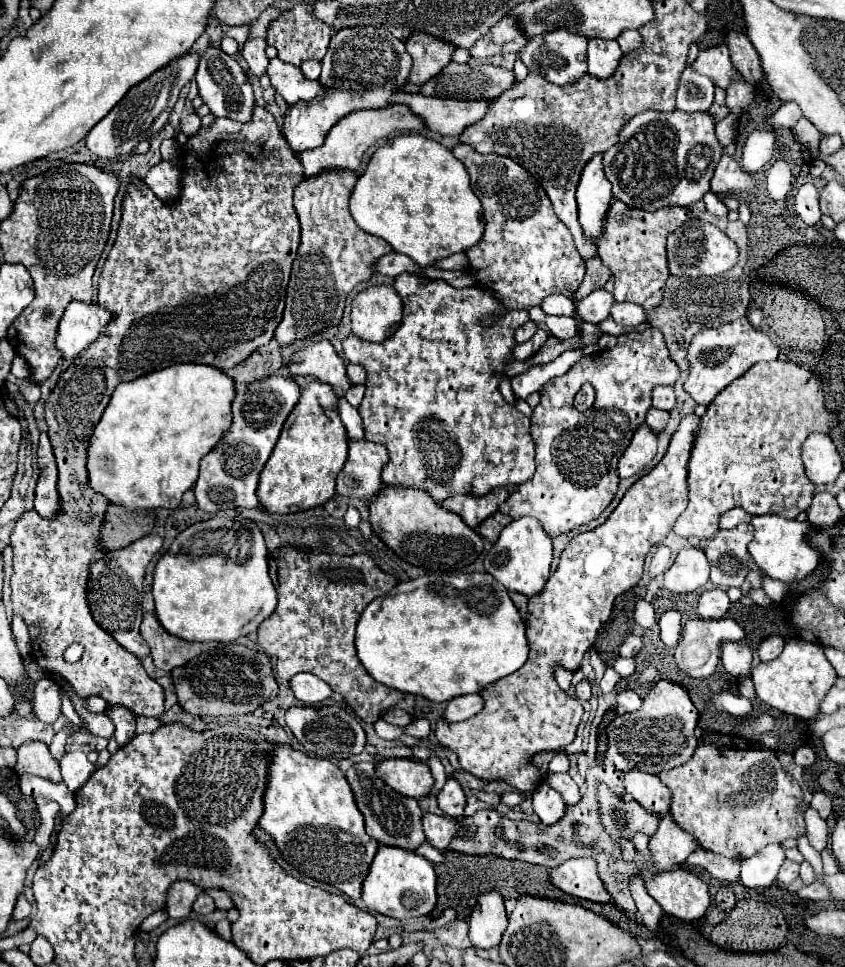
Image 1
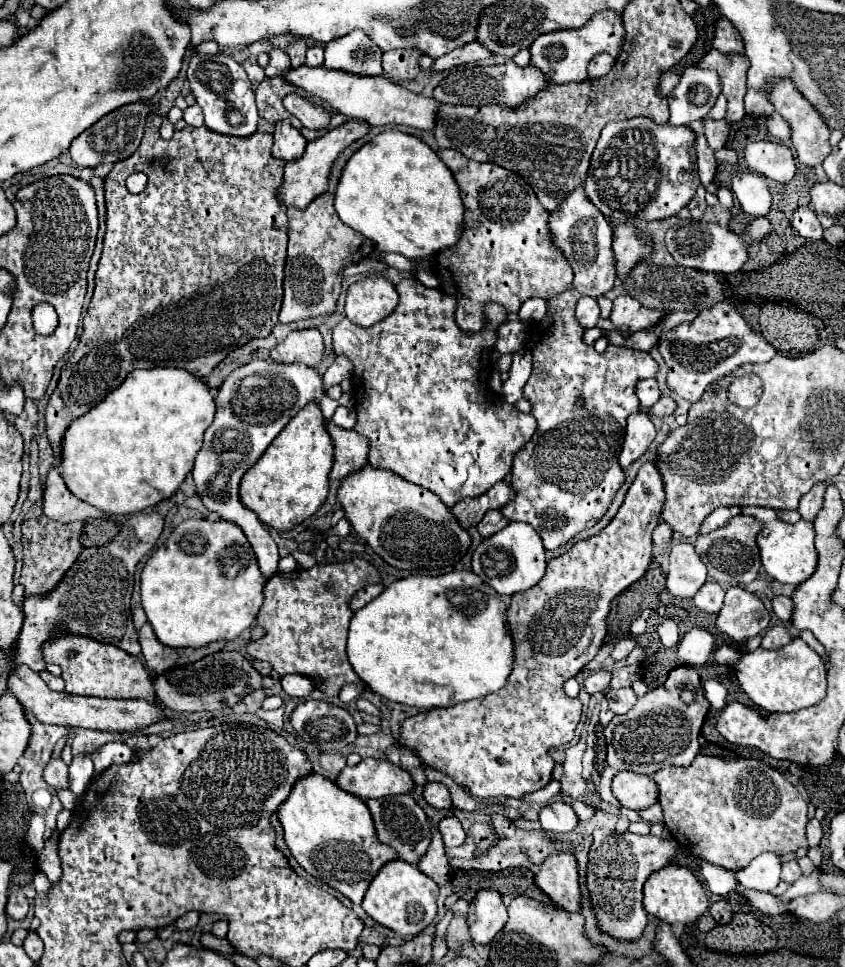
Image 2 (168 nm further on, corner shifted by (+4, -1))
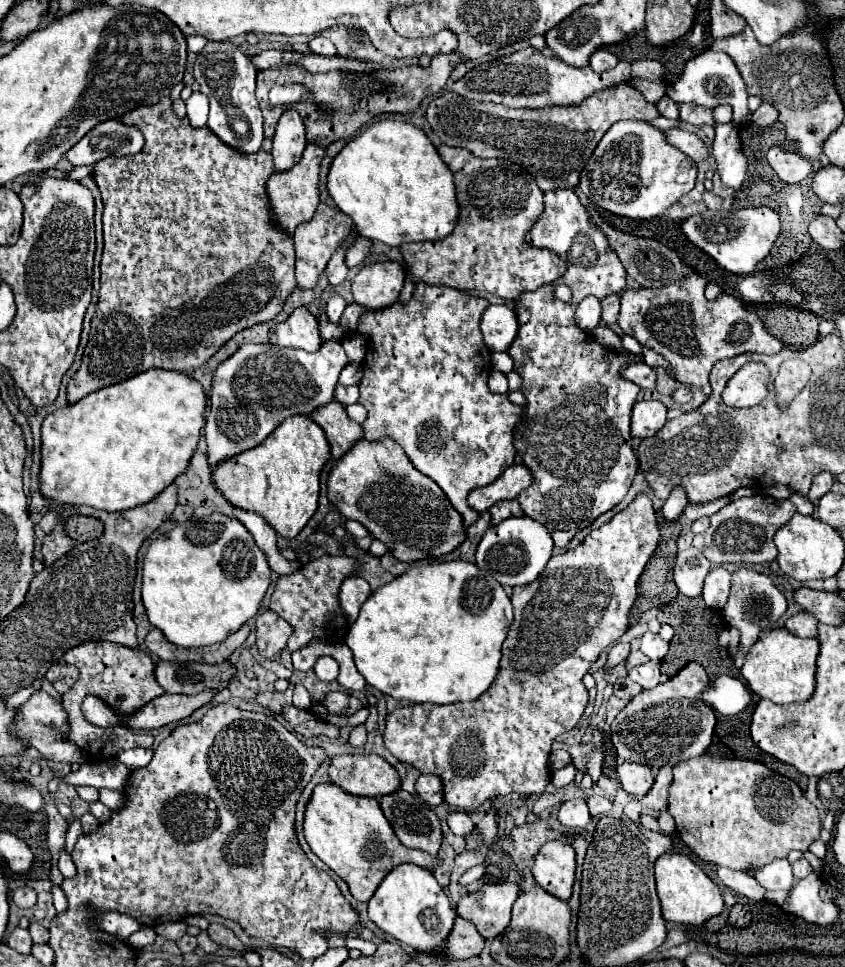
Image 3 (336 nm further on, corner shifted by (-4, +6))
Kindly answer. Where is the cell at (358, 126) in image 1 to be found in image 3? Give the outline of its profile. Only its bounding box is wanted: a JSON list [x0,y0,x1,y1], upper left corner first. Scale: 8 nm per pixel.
[266,143,326,233]

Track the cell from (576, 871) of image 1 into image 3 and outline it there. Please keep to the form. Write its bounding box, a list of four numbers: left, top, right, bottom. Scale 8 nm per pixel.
[532,841,576,901]

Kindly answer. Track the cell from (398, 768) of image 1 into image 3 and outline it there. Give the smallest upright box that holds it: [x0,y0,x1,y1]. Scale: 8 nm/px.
[328,755,400,797]

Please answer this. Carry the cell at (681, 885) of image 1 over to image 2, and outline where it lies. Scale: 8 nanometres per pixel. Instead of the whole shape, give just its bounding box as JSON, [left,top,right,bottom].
[644,866,708,924]

